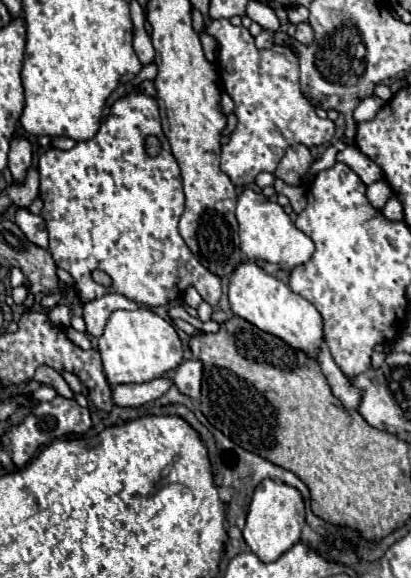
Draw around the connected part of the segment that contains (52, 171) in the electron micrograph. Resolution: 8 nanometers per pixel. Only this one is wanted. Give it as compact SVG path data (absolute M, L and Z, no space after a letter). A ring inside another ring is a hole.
M131 92L119 98L91 140L77 142L71 150L51 148L39 158L37 168L41 178L39 198L43 200L41 218L47 222L49 252L53 254L55 264L73 276L75 292L83 304L105 294L123 294L137 304L169 306L169 302L181 298L187 286L193 286L213 308L219 304L221 278L209 272L193 256L177 232L177 222L185 208L185 196L179 166L161 130L155 98L143 96L139 92ZM147 136L157 136L161 142L161 152L155 158L145 150ZM97 268L111 276L113 284L109 288L93 282L91 272Z

